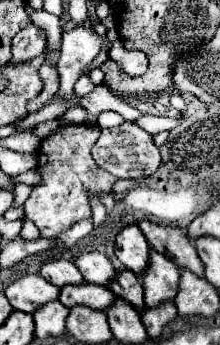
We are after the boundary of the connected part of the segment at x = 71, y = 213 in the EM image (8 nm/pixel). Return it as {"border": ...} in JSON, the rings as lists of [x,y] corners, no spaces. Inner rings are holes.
{"border":[[[63,126],[63,130],[57,130],[47,138],[47,143],[40,145],[43,156],[38,159],[37,170],[41,172],[41,184],[33,186],[23,210],[25,218],[35,222],[43,238],[57,238],[75,222],[91,218],[91,198],[111,194],[117,178],[95,166],[91,158],[91,146],[97,142],[99,130],[99,126]]]}

